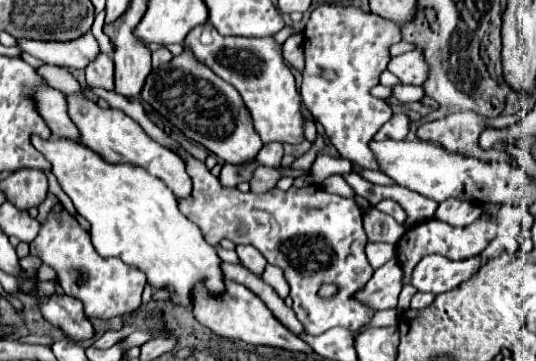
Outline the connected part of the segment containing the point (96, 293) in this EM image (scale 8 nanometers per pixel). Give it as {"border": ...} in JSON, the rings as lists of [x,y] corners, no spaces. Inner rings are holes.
{"border":[[[68,210],[48,212],[46,222],[40,224],[38,236],[30,242],[30,254],[56,270],[58,284],[66,294],[82,300],[88,318],[122,316],[138,308],[142,302],[146,276],[138,268],[126,266],[120,258],[102,258],[94,250],[88,230],[82,228]]]}

